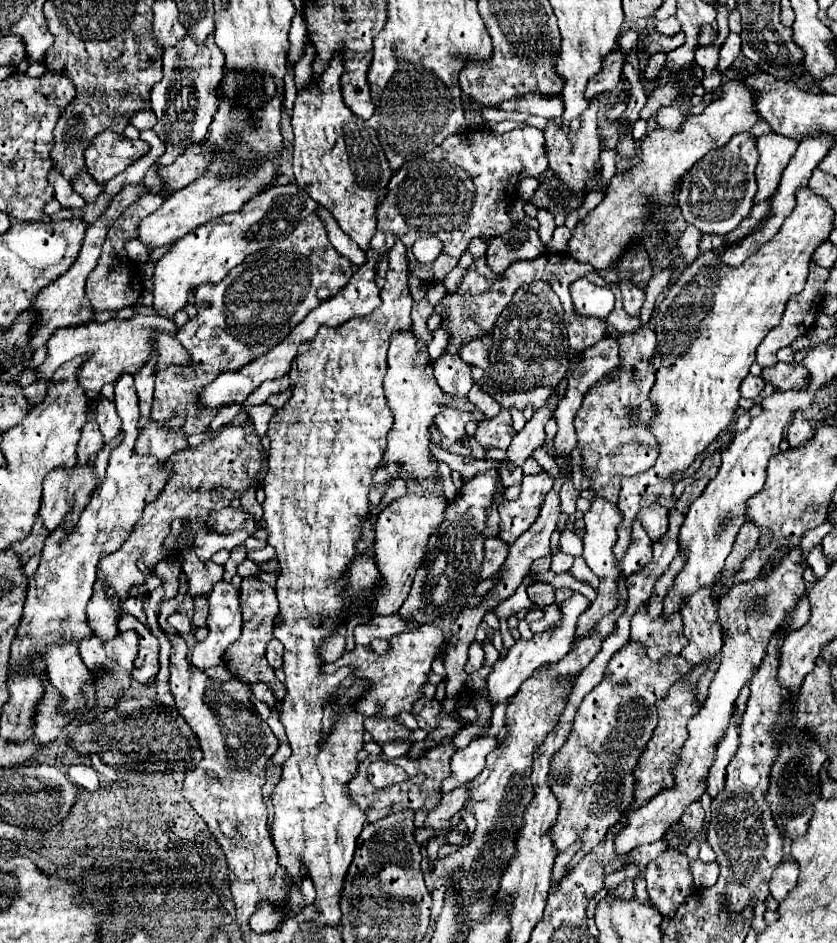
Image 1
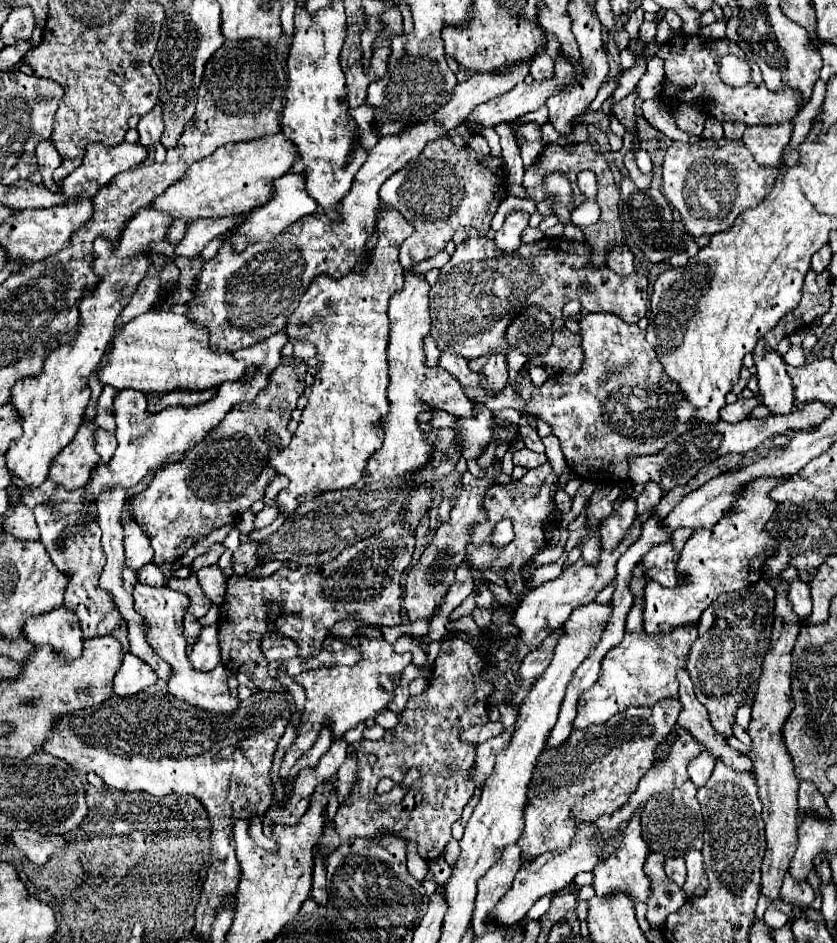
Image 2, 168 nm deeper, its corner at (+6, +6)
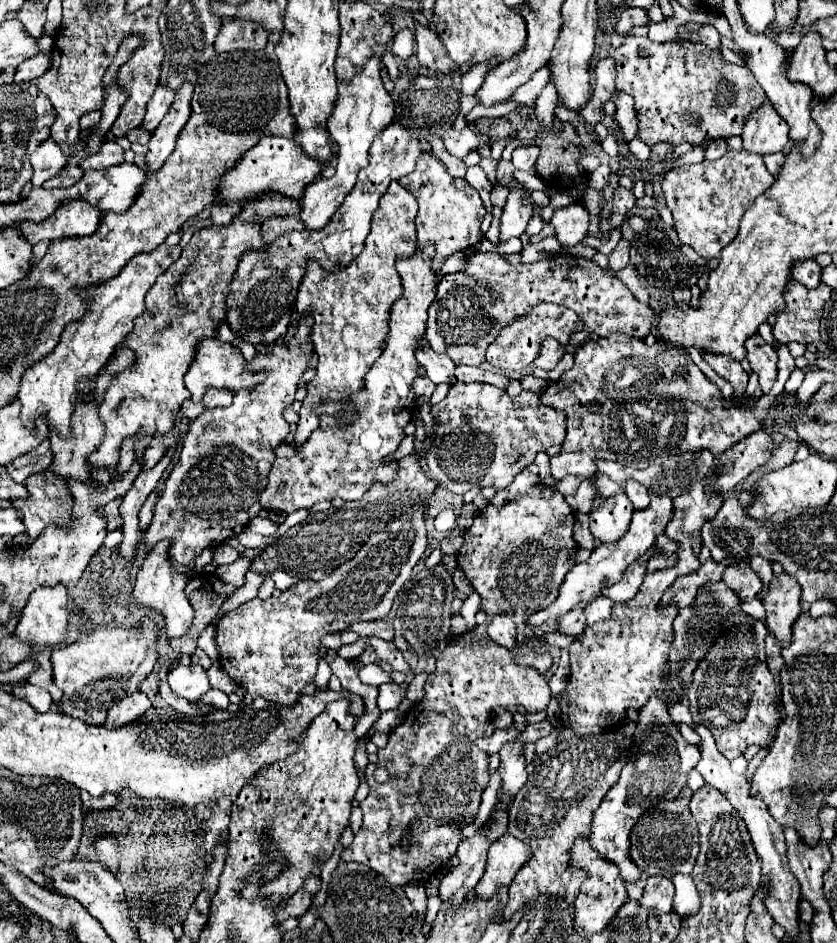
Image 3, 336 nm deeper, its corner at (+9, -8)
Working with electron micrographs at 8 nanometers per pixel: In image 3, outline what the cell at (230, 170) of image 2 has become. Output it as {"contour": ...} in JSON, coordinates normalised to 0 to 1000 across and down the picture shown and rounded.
{"contour":[[[318,144],[303,157],[299,157],[280,178],[272,178],[263,191],[263,199],[258,204],[256,216],[268,218],[272,212],[308,212],[313,206],[335,204],[342,210],[356,212],[366,195],[370,195],[385,180],[385,174],[368,168],[351,148],[344,146]]]}

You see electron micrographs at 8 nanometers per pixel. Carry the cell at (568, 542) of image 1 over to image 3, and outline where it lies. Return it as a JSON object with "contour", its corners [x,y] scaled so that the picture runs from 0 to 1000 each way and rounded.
{"contour":[[[691,545],[688,554],[686,554],[686,573],[691,575],[691,579],[707,583],[710,579],[710,568],[703,562],[703,547],[700,545]]]}

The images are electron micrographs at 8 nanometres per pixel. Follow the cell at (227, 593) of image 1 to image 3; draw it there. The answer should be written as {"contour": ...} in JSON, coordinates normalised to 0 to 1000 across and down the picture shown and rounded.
{"contour":[[[213,704],[208,710],[203,710],[201,725],[210,736],[215,736],[222,742],[234,742],[251,732],[249,715],[239,704],[227,704],[227,706]]]}

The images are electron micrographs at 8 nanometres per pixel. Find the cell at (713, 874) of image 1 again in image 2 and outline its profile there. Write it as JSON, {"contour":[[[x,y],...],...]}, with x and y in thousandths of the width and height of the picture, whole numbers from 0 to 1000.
{"contour":[[[797,910],[792,914],[792,920],[795,920],[795,927],[806,933],[809,940],[816,940],[818,935],[818,929],[821,929],[821,923],[818,923],[818,912],[816,910]]]}

